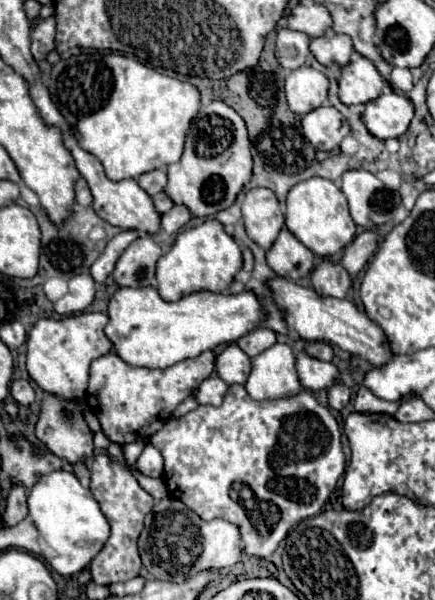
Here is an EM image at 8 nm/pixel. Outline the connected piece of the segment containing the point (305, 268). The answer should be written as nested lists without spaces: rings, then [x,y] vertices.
[[[283,229],[273,247],[267,251],[267,263],[277,275],[299,281],[313,271],[315,255],[301,241],[297,241],[289,229]]]

